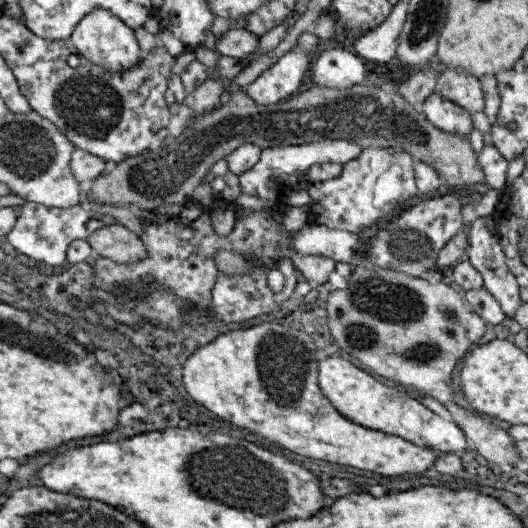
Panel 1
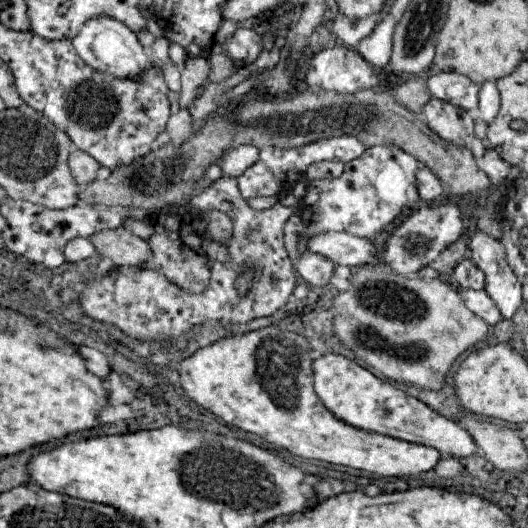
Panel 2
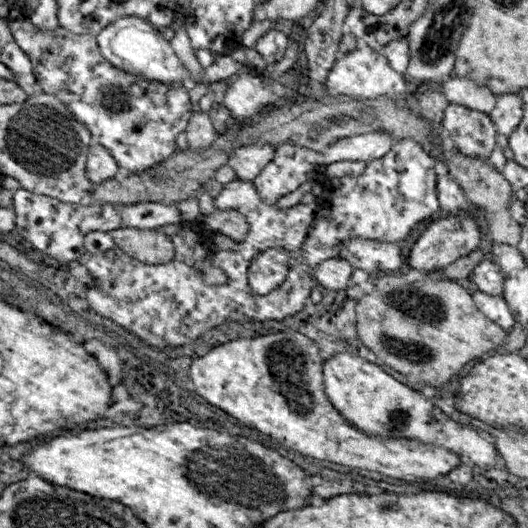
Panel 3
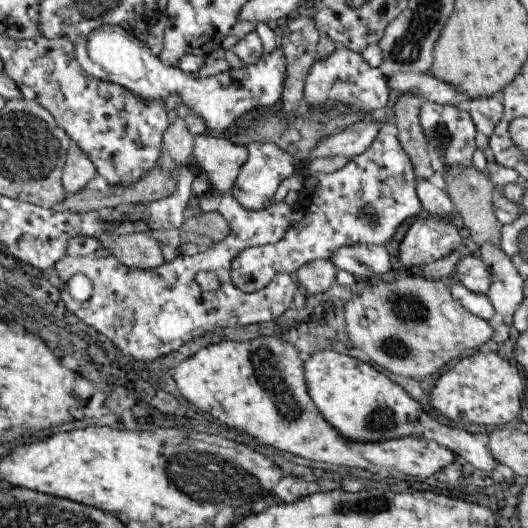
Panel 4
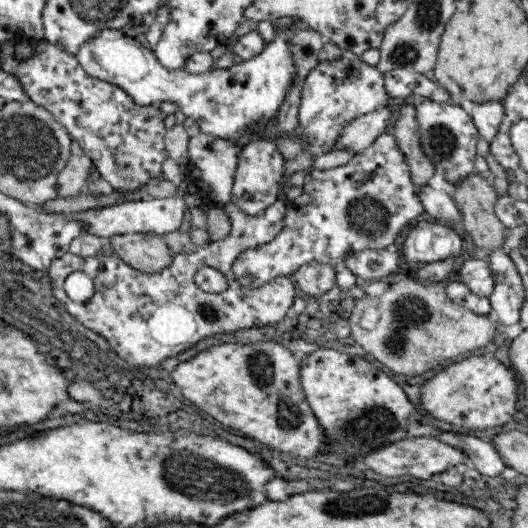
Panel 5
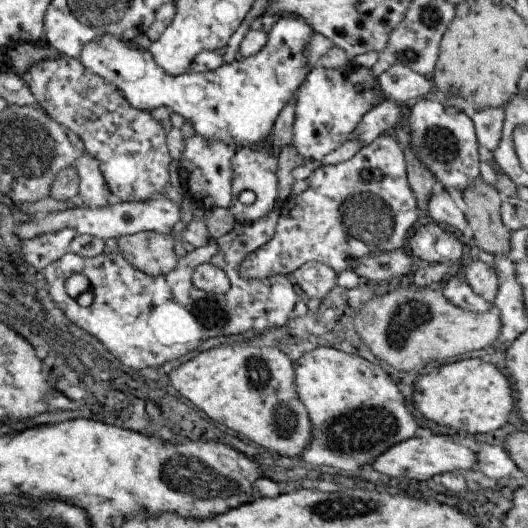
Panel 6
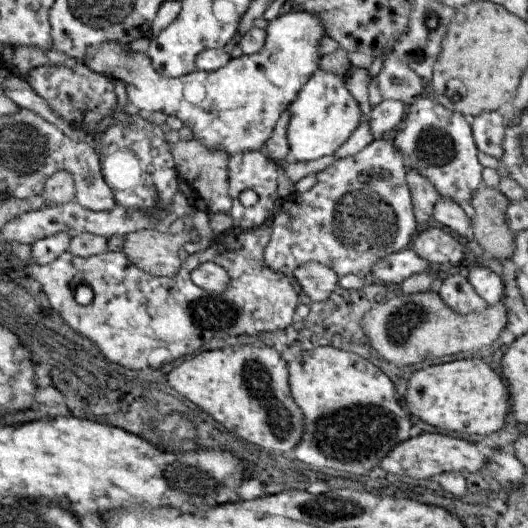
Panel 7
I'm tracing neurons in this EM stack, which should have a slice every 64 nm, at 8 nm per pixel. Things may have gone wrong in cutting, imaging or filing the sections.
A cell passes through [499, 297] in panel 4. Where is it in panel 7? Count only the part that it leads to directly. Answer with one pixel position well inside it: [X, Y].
[521, 321]

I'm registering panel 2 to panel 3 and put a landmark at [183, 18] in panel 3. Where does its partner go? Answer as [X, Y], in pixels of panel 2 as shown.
[159, 21]

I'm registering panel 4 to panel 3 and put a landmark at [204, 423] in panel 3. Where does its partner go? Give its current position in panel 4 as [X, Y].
[190, 426]

